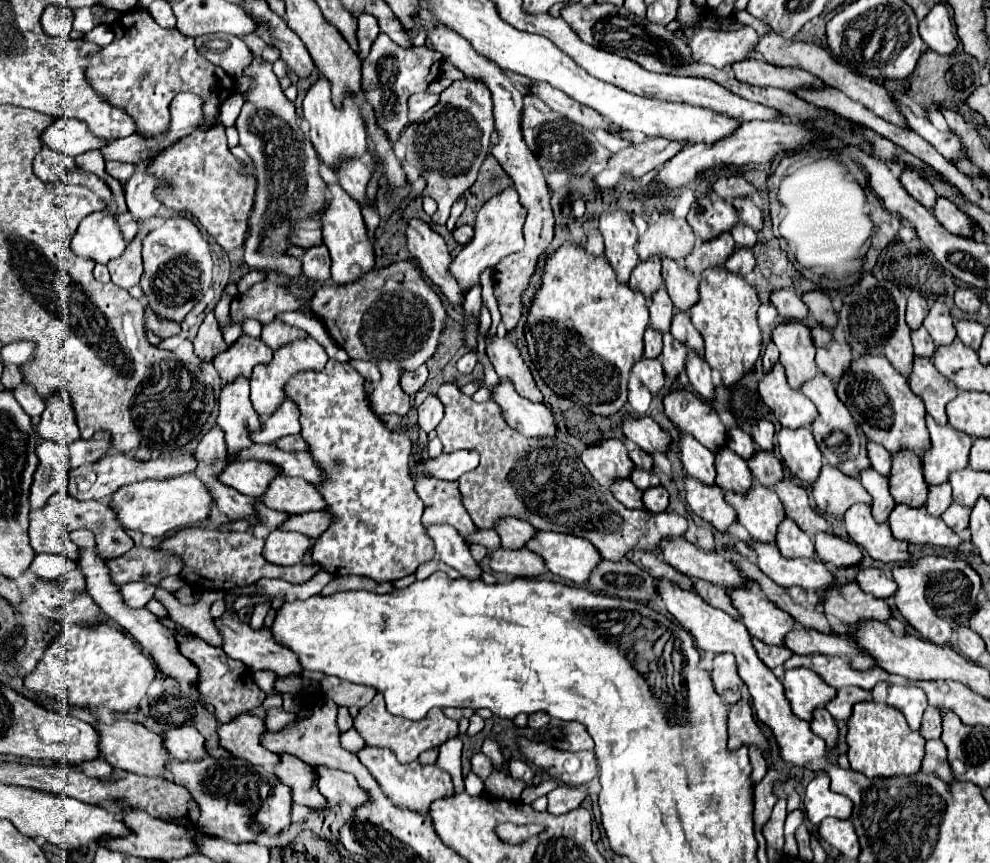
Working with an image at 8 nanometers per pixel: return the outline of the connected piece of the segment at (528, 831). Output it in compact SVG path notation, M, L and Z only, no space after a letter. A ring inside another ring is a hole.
M500 824L496 828L496 834L500 836L500 840L508 842L508 844L522 844L524 840L540 834L544 830L544 826L536 826L536 824L528 824L528 826L518 826L518 824Z

